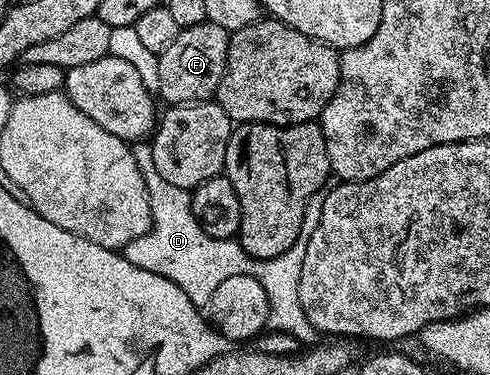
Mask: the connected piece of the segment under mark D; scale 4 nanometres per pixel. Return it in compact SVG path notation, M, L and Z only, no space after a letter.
M134 143L132 150L149 195L153 224L147 234L135 238L124 248L123 255L127 262L135 262L135 266L143 270L151 270L167 277L171 282L178 284L187 294L187 298L191 298L191 302L198 306L208 305L211 294L215 294L215 286L219 286L219 282L225 281L226 278L235 274L254 276L259 286L267 290L268 327L274 332L293 335L302 345L316 345L319 340L317 328L311 326L307 314L303 314L303 306L299 306L299 274L303 270L305 241L311 238L311 234L315 234L315 226L319 226L317 204L323 204L321 196L313 196L313 208L305 208L300 238L286 252L270 260L255 260L242 250L236 239L211 238L211 234L205 232L193 212L192 195L186 189L171 186L171 182L164 180L159 170L155 170L153 149L148 143Z

